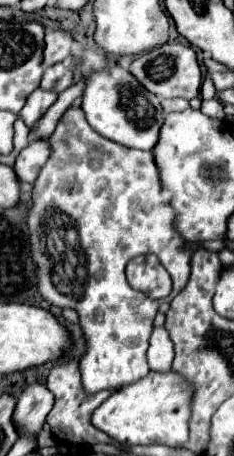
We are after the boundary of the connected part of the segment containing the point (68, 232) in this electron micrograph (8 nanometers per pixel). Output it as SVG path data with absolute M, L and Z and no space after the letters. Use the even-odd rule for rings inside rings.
M73 107L65 111L49 141L53 153L35 181L33 205L27 219L31 253L37 263L39 293L51 305L63 309L73 307L79 313L79 321L87 337L87 355L81 359L79 365L85 391L119 391L121 387L131 385L149 373L145 353L149 347L153 317L161 303L171 301L173 295L177 295L185 287L189 277L191 249L183 249L185 241L177 235L173 227L173 209L161 195L157 165L153 163L151 151L131 149L101 137L87 123L85 113ZM141 253L153 253L161 259L161 265L173 279L173 289L169 297L149 299L141 291L135 291L131 285L127 285L125 265Z

